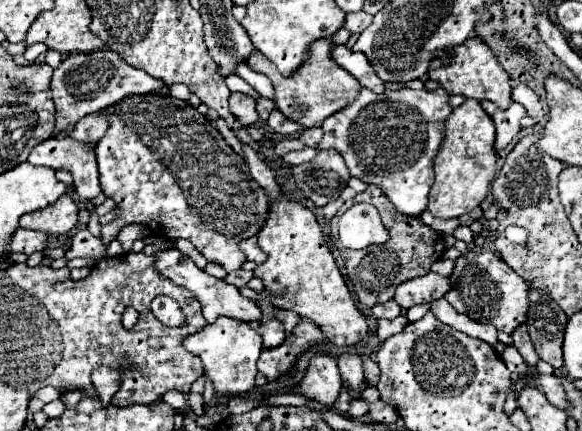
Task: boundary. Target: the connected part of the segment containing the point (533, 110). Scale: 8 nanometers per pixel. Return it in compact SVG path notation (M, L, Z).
M517 83L513 87L513 101L521 103L527 109L527 115L533 117L535 123L543 119L543 109L541 109L541 103L539 103L539 97L533 93L533 89L529 85Z

